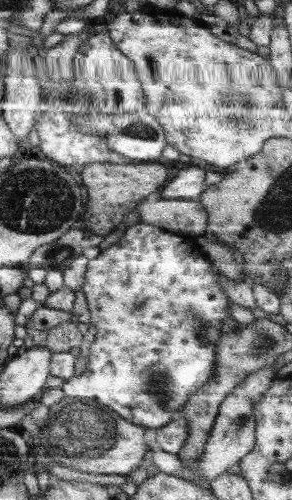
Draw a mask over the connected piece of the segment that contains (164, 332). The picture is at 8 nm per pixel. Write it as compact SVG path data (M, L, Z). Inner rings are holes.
M143 222L130 224L125 230L123 238L117 244L113 244L89 261L84 276L83 291L90 309L90 321L95 326L97 335L92 340L90 354L87 356L89 358L87 370L81 376L75 376L64 381L61 388L65 396L94 400L118 412L121 417L128 419L129 422L145 428L158 429L167 426L175 414L183 410L185 403L192 394L196 393L196 390L199 390L207 381L212 380L216 370L216 352L224 332L221 322L227 317L230 318L229 304L231 304L231 301L225 297L223 290L215 281L217 280L215 277L217 273L220 274L215 263L205 256L194 236L173 234L172 231L165 230L164 227Z

